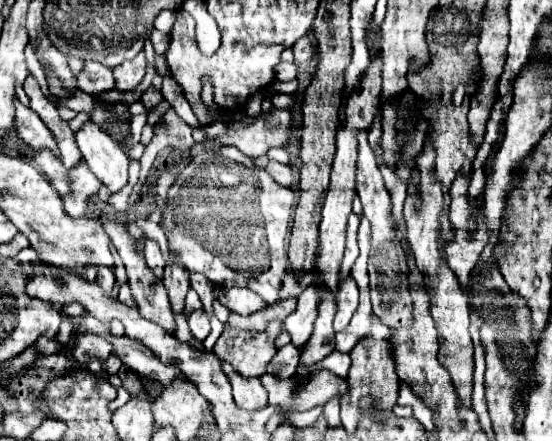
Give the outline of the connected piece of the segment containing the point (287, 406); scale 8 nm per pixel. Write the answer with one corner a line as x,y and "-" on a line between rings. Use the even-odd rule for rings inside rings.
317,370
315,378
311,378
304,388
299,388
293,377
277,380
264,374
260,379
268,392
268,404
279,404
283,412
305,412
315,406
323,406
333,396
341,394
341,378
329,370

